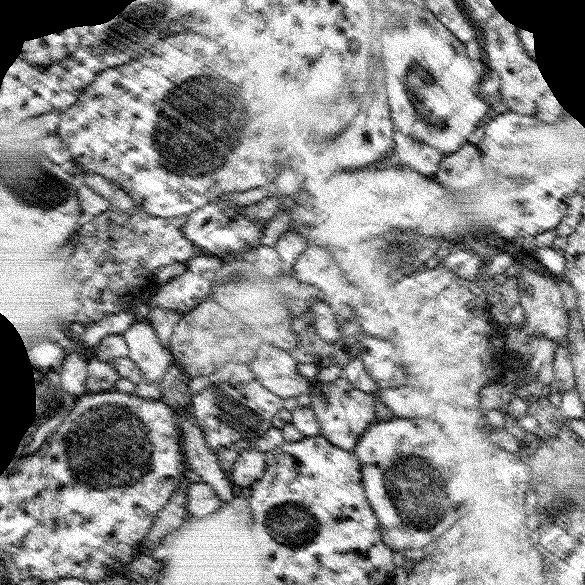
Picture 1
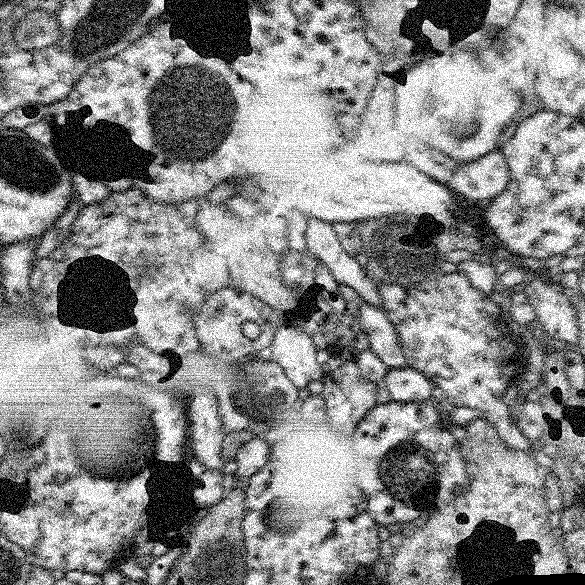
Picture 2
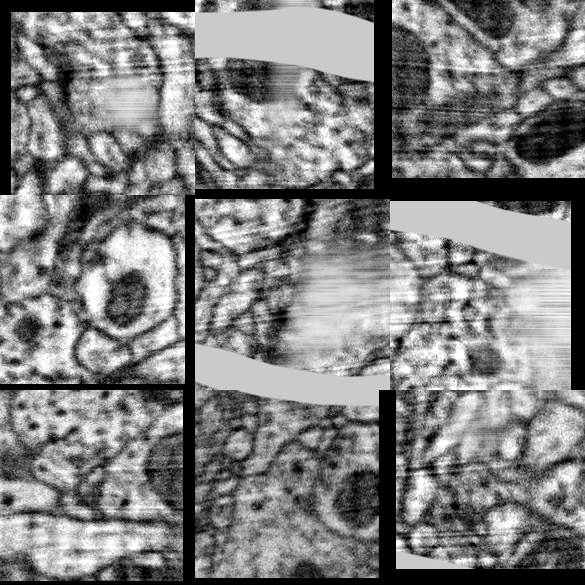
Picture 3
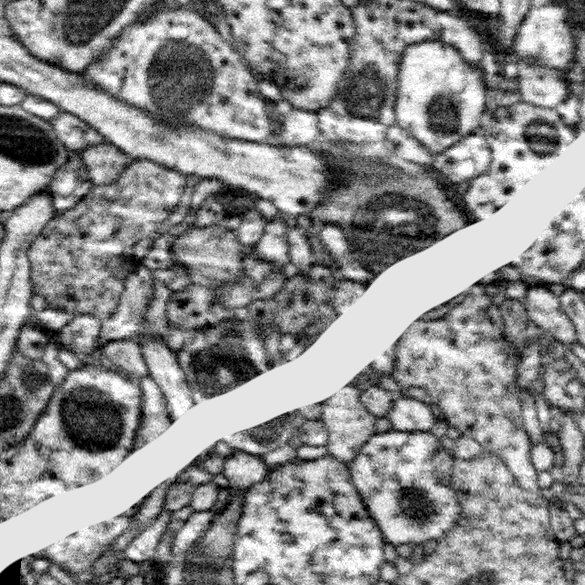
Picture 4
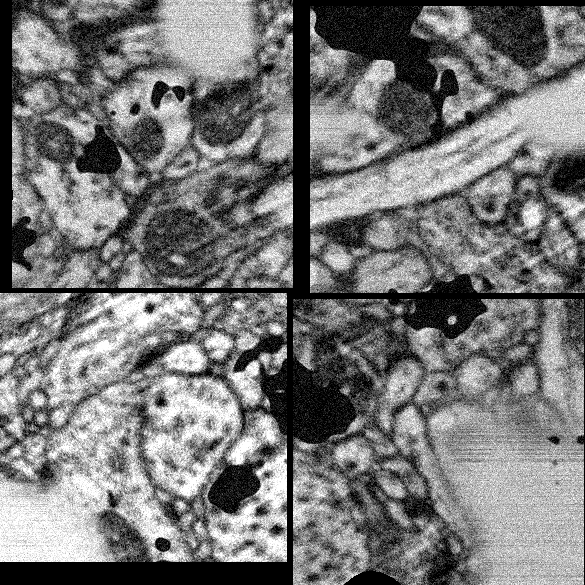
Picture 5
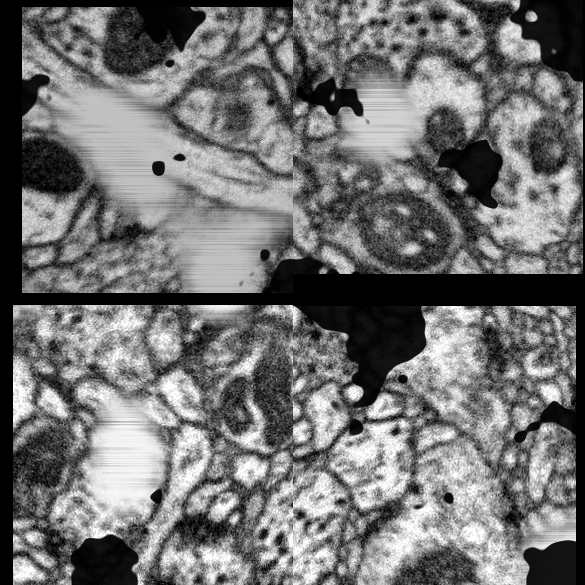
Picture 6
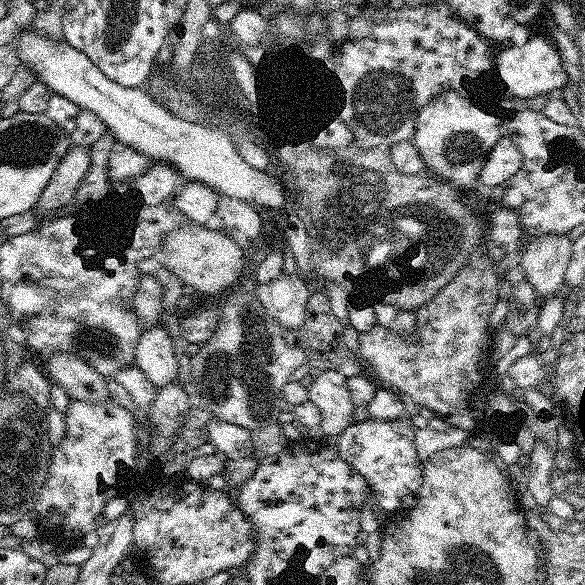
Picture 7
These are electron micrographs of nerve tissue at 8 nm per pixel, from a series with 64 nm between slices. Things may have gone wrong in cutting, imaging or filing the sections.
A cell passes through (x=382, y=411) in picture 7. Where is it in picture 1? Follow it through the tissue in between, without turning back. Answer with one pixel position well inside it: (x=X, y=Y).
(x=408, y=402)

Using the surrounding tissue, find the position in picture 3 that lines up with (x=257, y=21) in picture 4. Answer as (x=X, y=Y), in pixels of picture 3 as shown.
(x=104, y=414)

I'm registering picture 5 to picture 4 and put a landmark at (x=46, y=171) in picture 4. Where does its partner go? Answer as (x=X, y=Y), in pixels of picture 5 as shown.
(x=555, y=205)

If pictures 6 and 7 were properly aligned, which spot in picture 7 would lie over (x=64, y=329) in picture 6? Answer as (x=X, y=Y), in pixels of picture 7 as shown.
(x=39, y=296)

